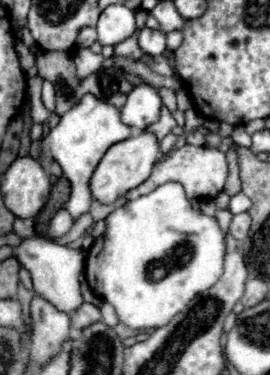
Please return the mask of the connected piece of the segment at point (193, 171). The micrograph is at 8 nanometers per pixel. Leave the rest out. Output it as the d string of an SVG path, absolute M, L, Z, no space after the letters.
M186 144L186 146L174 150L168 156L160 156L158 162L152 168L152 174L148 176L148 180L142 182L140 186L132 188L126 194L126 200L134 200L134 198L138 198L142 194L148 194L148 192L152 192L154 188L158 188L164 182L180 182L190 200L192 198L200 198L200 200L214 198L218 192L222 192L226 176L228 176L228 166L226 166L226 158L224 158L224 154L220 150L210 148L210 146L190 146L190 144Z

